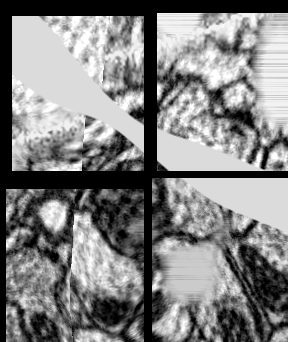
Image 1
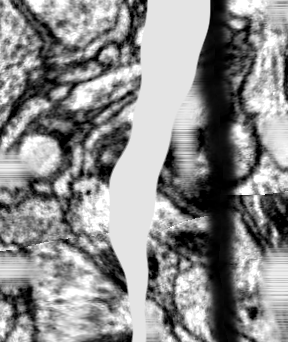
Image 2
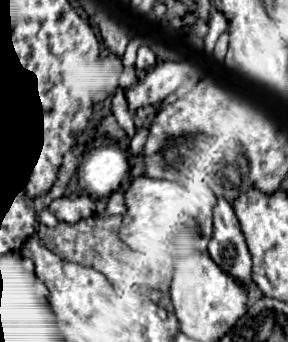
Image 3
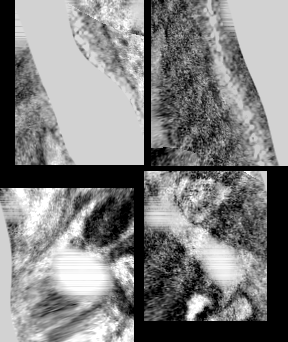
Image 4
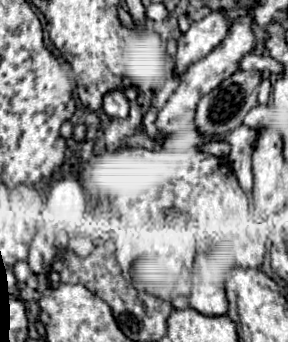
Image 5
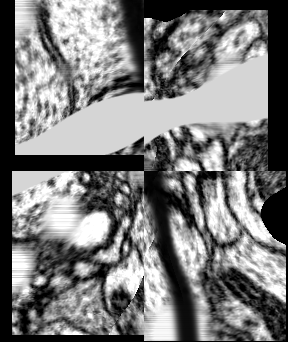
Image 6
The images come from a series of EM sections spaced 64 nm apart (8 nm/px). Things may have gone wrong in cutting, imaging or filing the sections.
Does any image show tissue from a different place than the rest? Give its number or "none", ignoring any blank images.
4

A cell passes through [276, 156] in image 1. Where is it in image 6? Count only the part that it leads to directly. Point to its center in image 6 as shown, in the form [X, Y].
[219, 219]

